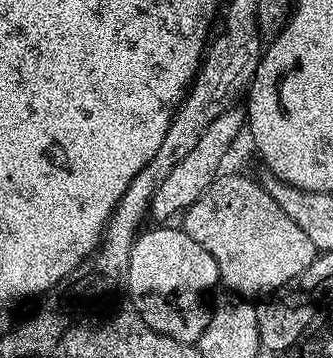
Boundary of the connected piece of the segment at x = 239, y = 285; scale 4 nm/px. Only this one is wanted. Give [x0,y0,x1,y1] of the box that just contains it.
[180,173,316,294]

